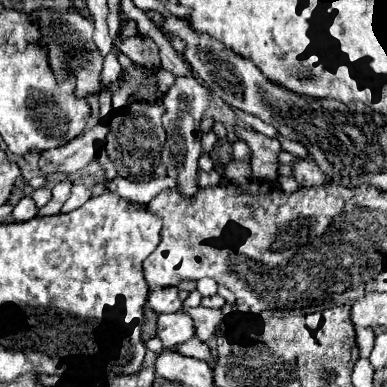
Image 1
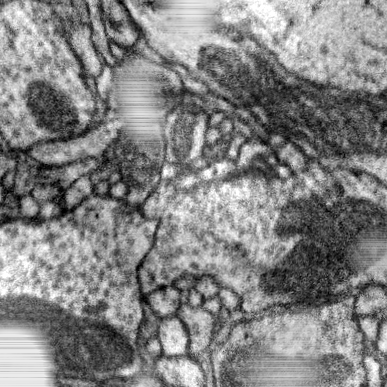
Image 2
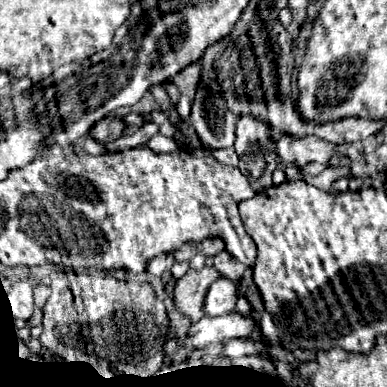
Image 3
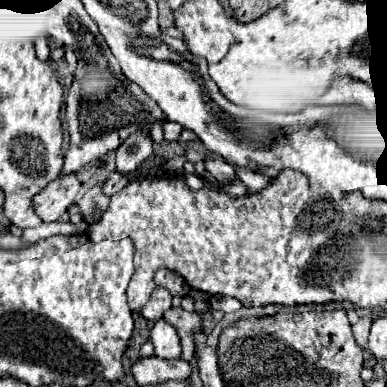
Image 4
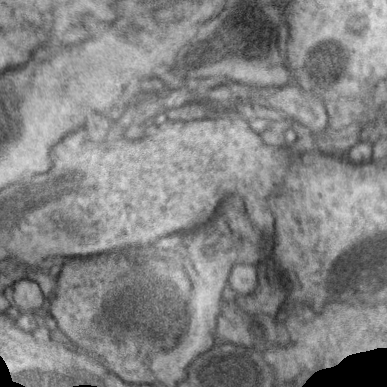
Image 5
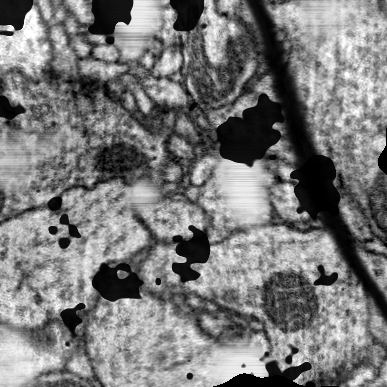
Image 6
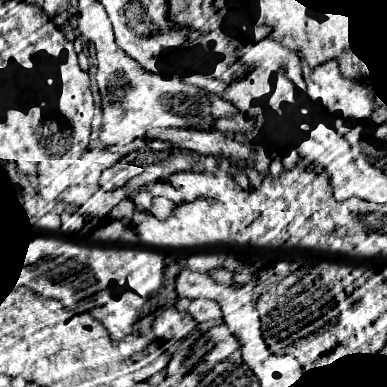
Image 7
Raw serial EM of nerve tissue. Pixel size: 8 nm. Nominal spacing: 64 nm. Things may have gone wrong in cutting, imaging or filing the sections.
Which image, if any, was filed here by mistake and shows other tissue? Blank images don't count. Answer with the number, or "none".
6

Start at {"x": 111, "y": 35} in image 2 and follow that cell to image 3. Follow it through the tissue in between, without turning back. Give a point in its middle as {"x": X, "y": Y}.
{"x": 253, "y": 66}

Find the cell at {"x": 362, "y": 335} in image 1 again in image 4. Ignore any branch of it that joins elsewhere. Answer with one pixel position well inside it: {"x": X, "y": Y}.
{"x": 361, "y": 329}

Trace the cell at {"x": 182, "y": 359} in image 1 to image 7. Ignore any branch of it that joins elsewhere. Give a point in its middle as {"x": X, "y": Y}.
{"x": 167, "y": 324}

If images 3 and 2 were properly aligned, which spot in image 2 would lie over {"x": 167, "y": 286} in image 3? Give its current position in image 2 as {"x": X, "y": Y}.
{"x": 221, "y": 321}

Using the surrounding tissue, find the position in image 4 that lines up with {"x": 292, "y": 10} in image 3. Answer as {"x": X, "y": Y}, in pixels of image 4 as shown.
{"x": 68, "y": 63}

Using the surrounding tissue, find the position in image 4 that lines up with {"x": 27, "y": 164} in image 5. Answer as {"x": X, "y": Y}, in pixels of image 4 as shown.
{"x": 341, "y": 182}

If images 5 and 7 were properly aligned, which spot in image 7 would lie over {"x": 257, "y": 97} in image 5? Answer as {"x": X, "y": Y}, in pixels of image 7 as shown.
{"x": 120, "y": 156}

